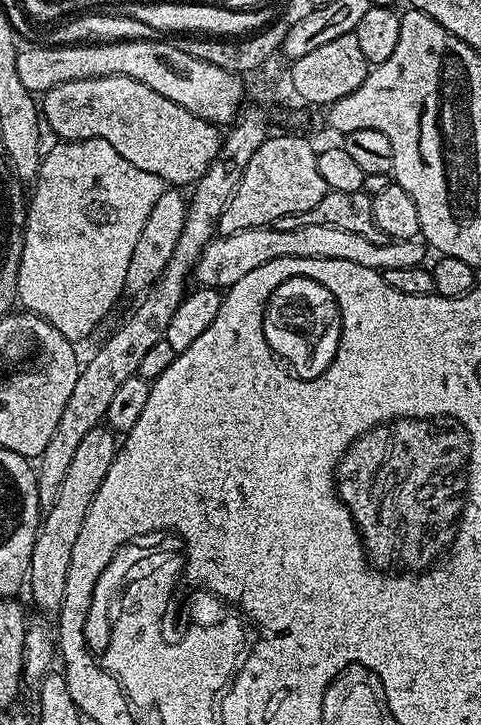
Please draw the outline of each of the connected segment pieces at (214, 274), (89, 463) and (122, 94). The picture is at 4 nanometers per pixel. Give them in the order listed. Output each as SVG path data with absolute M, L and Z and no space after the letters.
M271 226L251 228L229 236L217 235L202 250L200 263L196 265L194 280L206 288L226 290L238 282L250 270L274 262L274 258L342 258L342 262L358 262L370 270L383 274L386 270L410 270L425 263L426 245L423 239L389 240L386 244L370 242L350 230L338 230L336 226L298 226L298 230L274 230Z
M101 426L90 430L90 434L82 438L74 459L70 461L70 471L62 481L58 498L54 498L54 502L43 513L40 533L36 535L34 550L30 554L26 584L29 589L32 587L33 602L44 612L56 614L60 611L66 594L66 574L70 570L70 554L74 554L74 542L78 542L82 522L90 510L90 502L94 502L94 494L98 494L98 486L102 486L102 478L110 474L117 447L118 436L111 428Z
M125 76L86 78L82 82L66 82L43 93L42 120L52 127L61 141L105 140L138 170L162 178L165 185L195 185L216 161L222 145L222 132L209 120L190 114L178 102L162 98L158 90L150 90L142 82Z

